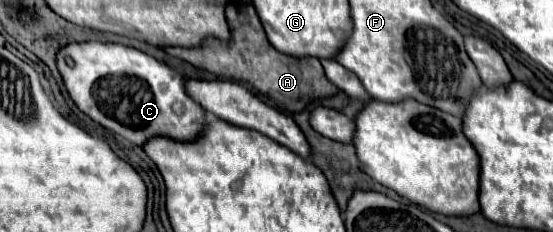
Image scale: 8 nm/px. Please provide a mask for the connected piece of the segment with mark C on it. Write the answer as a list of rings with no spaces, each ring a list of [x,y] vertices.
[[[109,42],[67,44],[57,52],[55,62],[75,106],[103,128],[137,146],[153,136],[193,140],[203,132],[203,108],[187,96],[181,74],[137,48]]]

